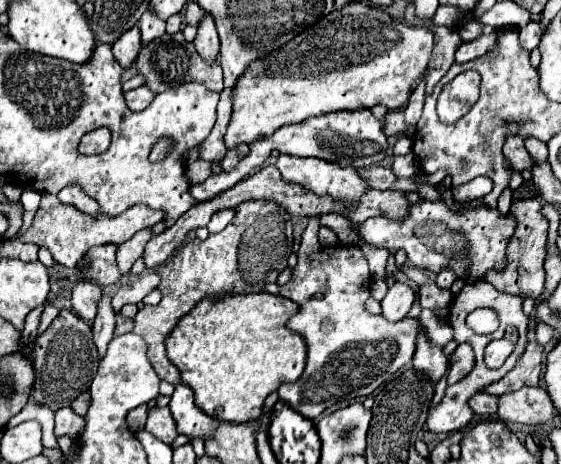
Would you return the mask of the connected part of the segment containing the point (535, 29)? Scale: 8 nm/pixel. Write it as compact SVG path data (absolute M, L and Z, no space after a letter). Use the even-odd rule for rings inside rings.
M530 21L528 25L520 27L520 29L518 29L518 33L520 33L520 45L522 45L524 49L532 51L532 49L536 49L536 47L540 45L540 37L542 37L542 33L544 33L544 31L542 31L540 23Z

